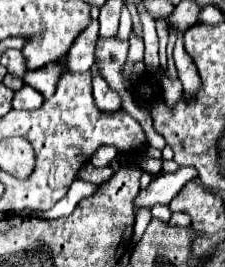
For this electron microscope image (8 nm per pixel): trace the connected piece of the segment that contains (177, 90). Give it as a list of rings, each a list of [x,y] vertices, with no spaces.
[[[163,74],[163,98],[165,98],[167,108],[173,110],[173,108],[179,104],[181,92],[183,92],[181,84],[179,84],[179,82],[171,82],[171,80],[167,78],[167,74]]]

